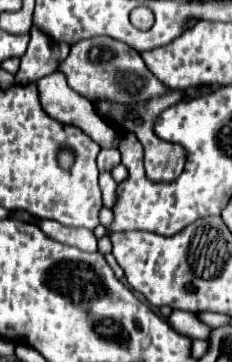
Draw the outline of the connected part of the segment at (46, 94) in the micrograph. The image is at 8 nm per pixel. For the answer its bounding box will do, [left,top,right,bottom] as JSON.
[37,71,121,149]

